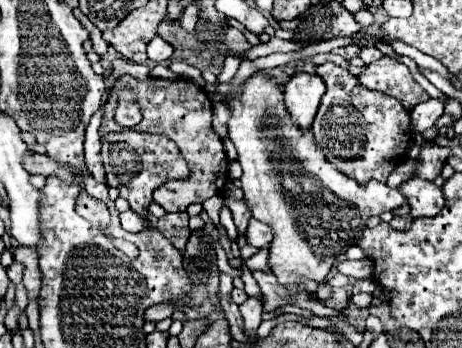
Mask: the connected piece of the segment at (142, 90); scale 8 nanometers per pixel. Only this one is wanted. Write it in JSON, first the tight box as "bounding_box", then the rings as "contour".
{"bounding_box":[131,78,229,212],"contour":[[[147,78],[137,80],[131,84],[137,92],[137,104],[143,112],[143,120],[137,126],[139,132],[149,134],[165,134],[169,136],[185,156],[191,168],[189,180],[171,180],[159,186],[153,192],[153,202],[159,204],[165,212],[185,212],[189,204],[205,202],[215,194],[223,194],[225,184],[229,180],[229,160],[225,156],[225,148],[221,138],[211,128],[211,98],[205,94],[203,88],[195,86],[191,80],[161,80],[161,78]]]}

